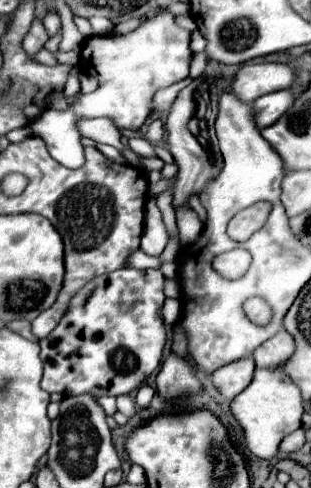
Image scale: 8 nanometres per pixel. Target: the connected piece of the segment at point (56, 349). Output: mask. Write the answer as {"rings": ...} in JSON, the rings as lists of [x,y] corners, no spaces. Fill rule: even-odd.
{"rings":[[[123,267],[99,277],[93,277],[73,299],[53,333],[41,339],[41,361],[45,365],[41,387],[49,393],[61,393],[63,397],[91,393],[95,397],[127,395],[137,391],[141,383],[159,367],[165,345],[165,325],[161,317],[163,307],[163,273],[155,269],[131,269]]]}

